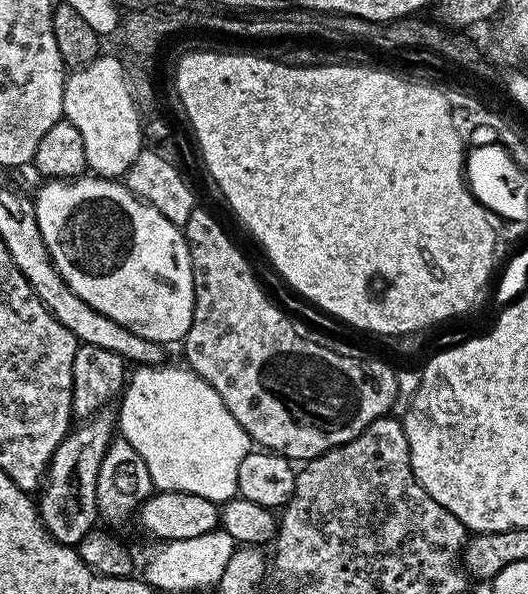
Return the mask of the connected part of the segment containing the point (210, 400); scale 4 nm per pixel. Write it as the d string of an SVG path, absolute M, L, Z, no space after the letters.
M140 366L131 373L122 395L119 397L118 432L134 450L142 456L149 467L150 478L155 487L162 492L185 492L204 497L217 504L233 499L237 495L238 466L250 450L246 430L226 410L222 398L201 376L187 367Z

